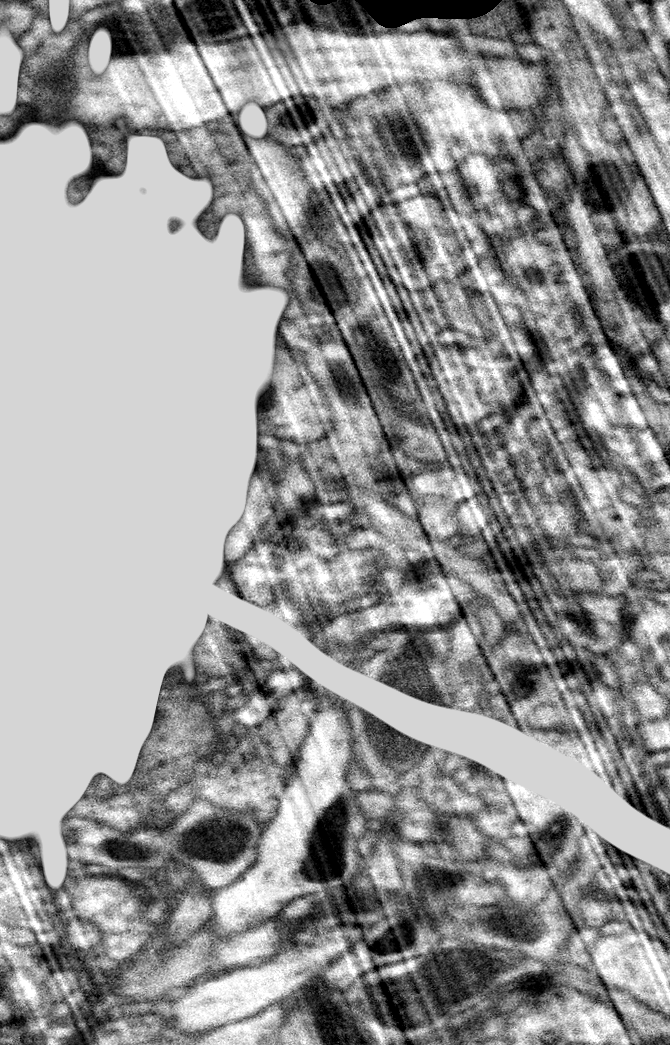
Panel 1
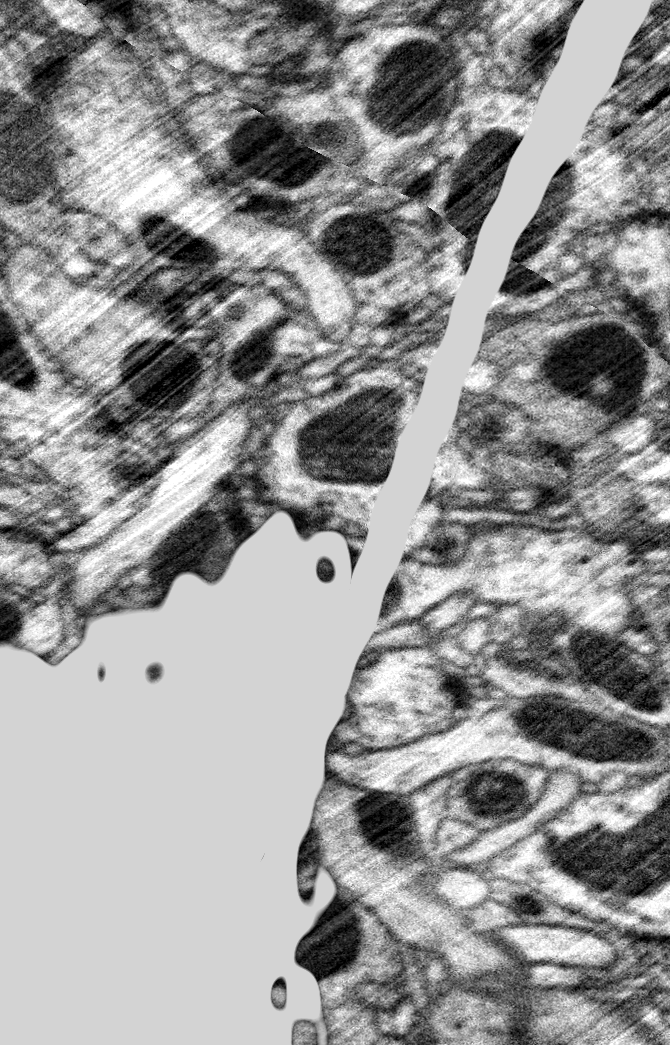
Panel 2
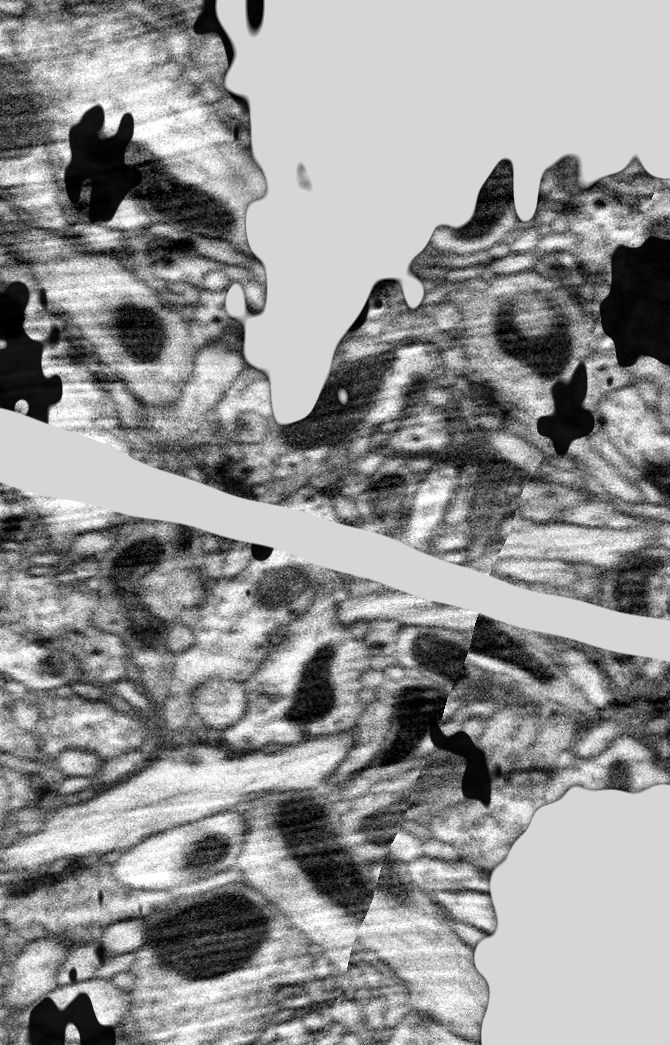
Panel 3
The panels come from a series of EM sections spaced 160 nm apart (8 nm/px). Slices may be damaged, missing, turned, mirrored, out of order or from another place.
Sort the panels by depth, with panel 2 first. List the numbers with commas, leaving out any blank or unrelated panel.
2, 3, 1

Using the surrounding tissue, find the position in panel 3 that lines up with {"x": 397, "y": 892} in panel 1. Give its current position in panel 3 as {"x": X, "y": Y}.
{"x": 384, "y": 717}

